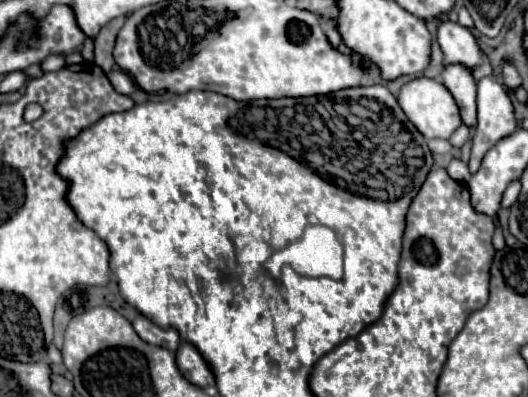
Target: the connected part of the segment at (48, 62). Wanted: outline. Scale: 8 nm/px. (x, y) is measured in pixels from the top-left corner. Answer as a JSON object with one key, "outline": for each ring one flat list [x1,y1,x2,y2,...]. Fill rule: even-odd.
{"outline":[[51,54,51,58,45,58,41,66,43,66,43,70,45,70,45,72,61,70,61,68,65,66,65,58,63,58,63,56,55,56,55,54]]}

